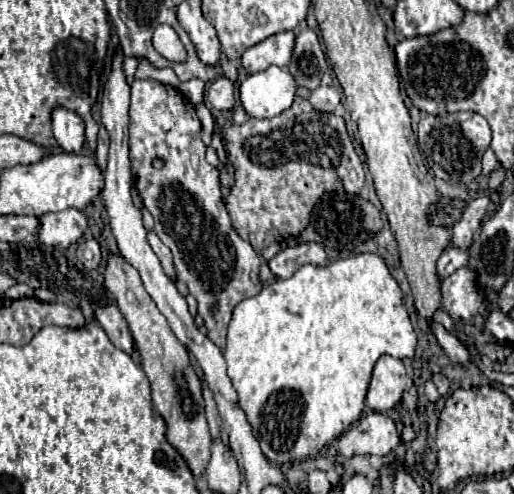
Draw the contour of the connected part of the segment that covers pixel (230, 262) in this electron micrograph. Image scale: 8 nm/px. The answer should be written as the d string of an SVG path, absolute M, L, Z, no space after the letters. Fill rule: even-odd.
M136 81L132 83L132 103L130 103L130 161L132 161L132 177L136 183L136 189L144 201L144 207L154 217L154 231L162 239L164 245L170 247L174 257L174 269L178 281L182 281L188 287L188 293L196 297L198 301L198 315L204 319L204 325L208 329L208 337L224 349L226 345L226 327L230 323L230 315L234 307L262 289L260 281L260 257L244 241L232 227L228 211L222 201L220 191L220 179L218 169L212 167L206 157L206 145L200 139L202 125L196 115L194 105L184 99L184 95L170 85L158 83L158 81ZM156 157L162 157L166 161L164 169L154 169L152 161ZM212 303L218 305L218 311L212 313Z

